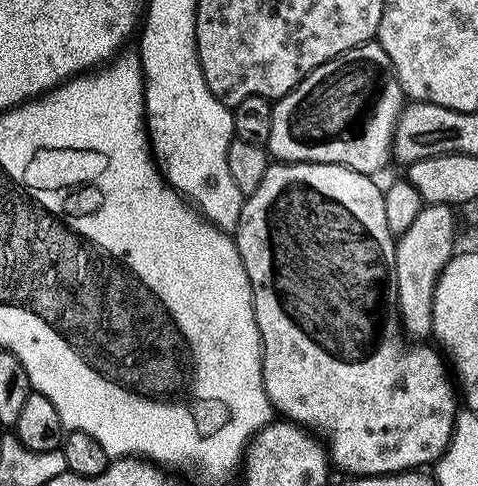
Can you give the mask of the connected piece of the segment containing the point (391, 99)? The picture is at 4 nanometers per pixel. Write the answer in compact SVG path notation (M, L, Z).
M373 40L318 64L271 107L266 150L276 162L338 164L376 176L390 162L392 137L406 95L390 56Z

